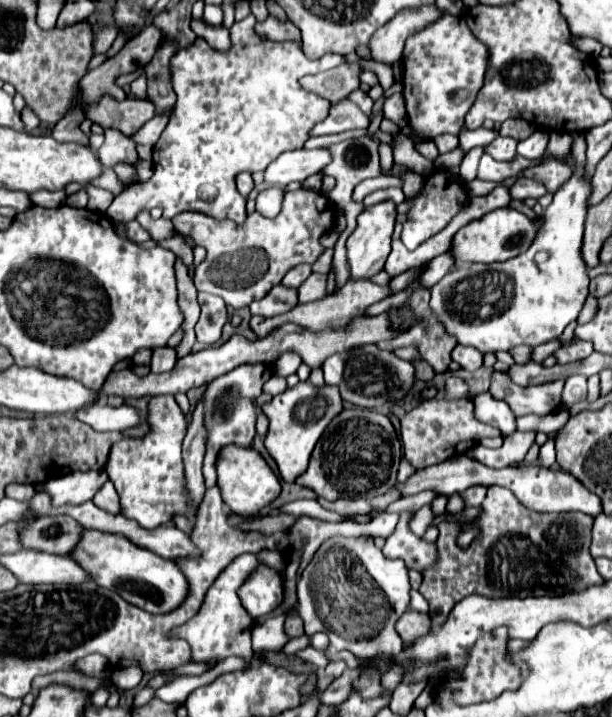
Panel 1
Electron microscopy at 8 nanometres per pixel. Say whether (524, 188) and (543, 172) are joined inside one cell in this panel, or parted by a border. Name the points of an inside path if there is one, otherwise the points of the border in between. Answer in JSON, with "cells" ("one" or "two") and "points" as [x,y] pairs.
{"cells":"two","points":[[522,173],[525,177],[534,179],[535,181],[540,181],[550,192]]}

